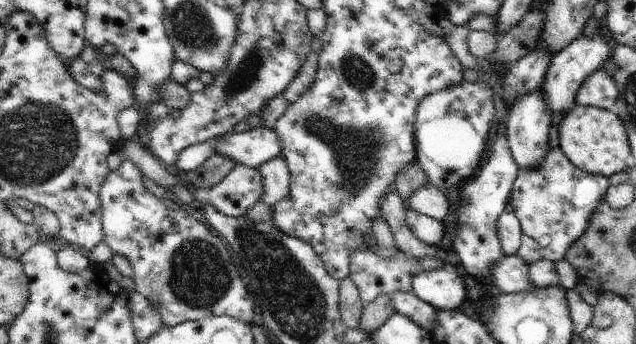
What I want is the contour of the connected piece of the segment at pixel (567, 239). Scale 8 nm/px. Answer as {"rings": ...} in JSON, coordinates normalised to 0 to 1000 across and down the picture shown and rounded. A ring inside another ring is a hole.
{"rings":[[[881,424],[865,430],[855,474],[844,494],[824,494],[813,506],[807,532],[800,596],[814,628],[819,654],[819,715],[811,744],[830,770],[846,756],[860,753],[866,762],[882,756],[893,721],[918,677],[925,660],[931,616],[951,584],[951,567],[959,538],[956,520],[943,506],[926,506],[909,491],[881,433]]]}

